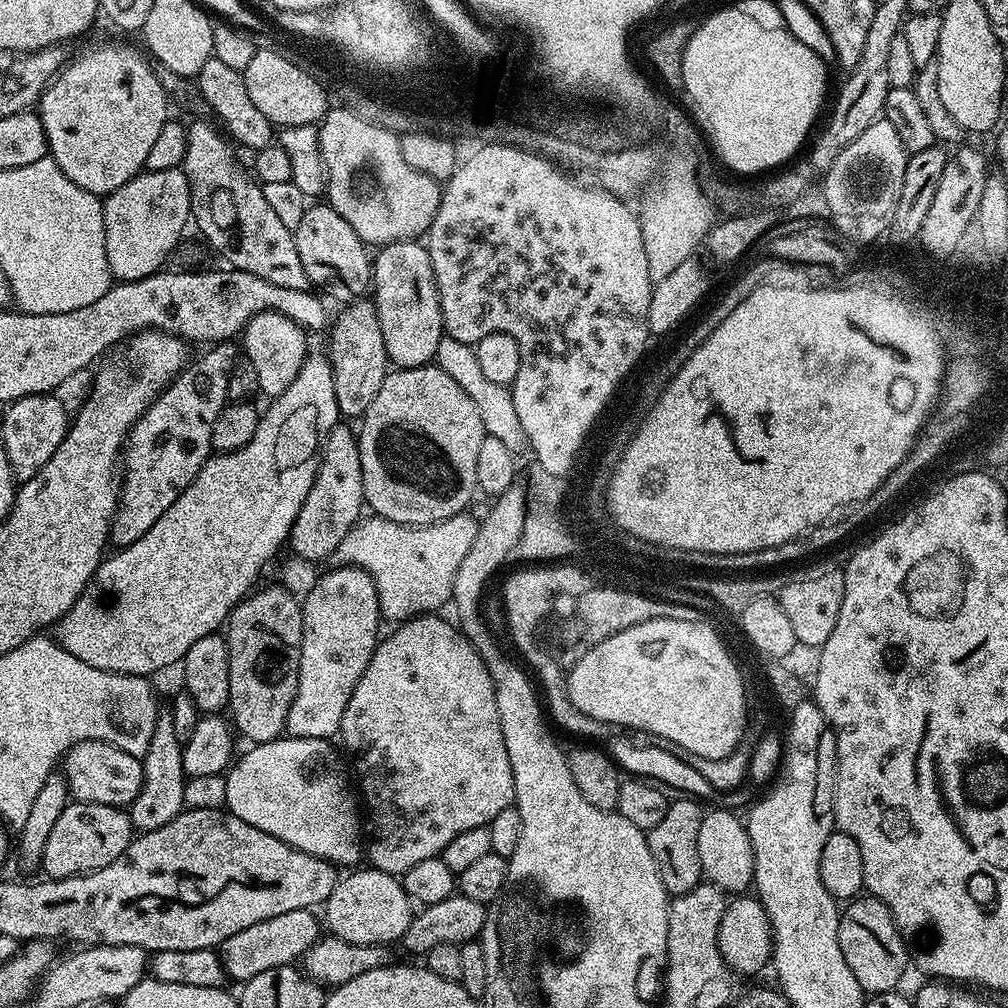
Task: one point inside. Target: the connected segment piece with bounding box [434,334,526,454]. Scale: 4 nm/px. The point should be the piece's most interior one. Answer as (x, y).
(495, 403)

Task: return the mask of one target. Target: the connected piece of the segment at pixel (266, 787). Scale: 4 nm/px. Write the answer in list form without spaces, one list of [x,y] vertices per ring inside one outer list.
[[[285,735],[279,740],[249,747],[249,752],[227,769],[226,808],[233,816],[242,818],[242,822],[278,838],[281,844],[289,844],[303,852],[321,856],[337,866],[356,866],[362,860],[362,836],[360,840],[360,824],[356,821],[358,804],[354,796],[352,801],[348,793],[348,780],[344,777],[345,761],[341,753],[336,753],[330,745],[328,740]]]

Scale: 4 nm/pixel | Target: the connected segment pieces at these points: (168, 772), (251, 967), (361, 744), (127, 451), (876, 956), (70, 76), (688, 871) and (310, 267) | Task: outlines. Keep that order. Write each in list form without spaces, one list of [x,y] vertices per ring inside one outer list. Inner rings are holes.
[[[161,711],[154,722],[154,734],[150,734],[148,753],[142,757],[144,781],[140,792],[127,809],[128,817],[132,819],[133,829],[140,832],[158,830],[158,826],[166,826],[166,822],[173,820],[179,812],[185,811],[186,773],[183,770],[183,754],[184,747],[174,730],[171,711]]]
[[[303,908],[286,910],[286,914],[278,914],[278,918],[254,922],[254,926],[238,930],[238,934],[226,938],[224,943],[219,945],[218,951],[220,959],[224,962],[225,973],[231,979],[233,976],[239,982],[245,982],[271,968],[295,965],[321,939],[321,917],[313,909]]]
[[[417,614],[397,623],[393,627],[396,629],[385,640],[383,637],[377,643],[362,678],[358,678],[358,686],[354,686],[354,694],[350,694],[350,702],[346,706],[346,714],[342,714],[338,733],[338,740],[344,743],[343,751],[346,756],[348,751],[347,759],[350,761],[351,771],[353,768],[357,778],[360,779],[359,799],[362,801],[363,811],[365,808],[369,818],[372,819],[372,837],[369,840],[367,837],[366,840],[367,863],[378,871],[397,878],[403,877],[420,862],[439,857],[446,850],[446,846],[450,846],[450,842],[458,838],[458,834],[487,826],[494,818],[498,818],[498,814],[502,814],[502,810],[513,807],[516,798],[510,754],[506,754],[506,742],[502,738],[498,706],[488,668],[476,647],[460,633],[459,627],[451,619],[448,620],[443,620],[440,614]]]
[[[232,342],[211,345],[205,356],[177,372],[172,383],[157,395],[128,431],[122,448],[122,483],[110,529],[111,543],[116,543],[117,549],[138,542],[138,538],[174,506],[198,470],[213,455],[214,422],[229,399],[228,380],[232,365],[238,360],[238,348],[234,345]]]
[[[864,894],[843,905],[838,926],[838,946],[846,966],[858,978],[858,986],[866,994],[891,992],[904,976],[904,967],[910,964],[910,952],[906,941],[896,928],[894,918],[880,900]]]
[[[96,48],[93,52],[88,52],[85,56],[78,57],[53,84],[51,81],[45,87],[44,93],[41,94],[38,101],[38,111],[42,118],[42,126],[46,130],[48,151],[52,159],[55,160],[62,172],[72,182],[78,186],[82,186],[82,190],[90,190],[95,196],[103,198],[109,192],[116,190],[118,186],[122,186],[128,182],[130,178],[137,176],[139,172],[145,171],[148,159],[150,158],[150,149],[154,147],[154,142],[157,140],[158,134],[162,134],[162,126],[169,123],[168,103],[170,103],[170,97],[164,91],[157,69],[155,67],[152,69],[138,53],[130,48]]]
[[[676,798],[669,803],[662,822],[647,829],[650,858],[669,897],[682,896],[702,883],[704,871],[698,858],[698,830],[704,821],[704,814],[705,809],[695,799]]]
[[[316,202],[313,208],[308,208],[300,216],[300,221],[294,224],[294,239],[296,249],[302,258],[302,266],[308,271],[309,277],[315,278],[314,284],[325,288],[332,296],[337,296],[340,302],[347,301],[349,297],[356,298],[370,280],[370,252],[364,241],[358,238],[354,226],[342,218],[332,205],[327,202]],[[320,271],[333,272],[336,276],[316,275]]]

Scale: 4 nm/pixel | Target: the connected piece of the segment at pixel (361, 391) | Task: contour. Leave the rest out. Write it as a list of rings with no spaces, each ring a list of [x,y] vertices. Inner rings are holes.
[[[356,298],[345,303],[332,324],[332,356],[330,363],[334,374],[336,397],[341,417],[363,417],[374,402],[374,394],[382,390],[382,382],[390,371],[386,346],[382,342],[382,326],[378,326],[376,305],[371,299]]]

